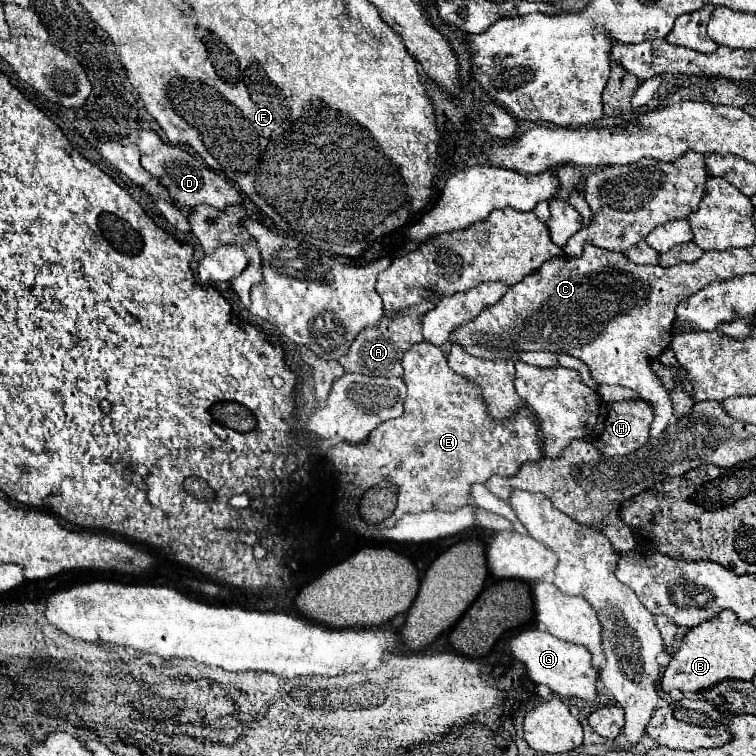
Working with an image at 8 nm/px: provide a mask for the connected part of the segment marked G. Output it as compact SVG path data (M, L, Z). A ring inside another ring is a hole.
M523 629L523 631L519 631L519 635L511 637L509 649L515 659L525 663L527 673L535 683L551 687L557 695L577 697L577 699L585 699L585 701L595 701L599 697L597 687L595 687L595 683L599 679L599 669L595 669L591 665L591 655L585 647L561 641L539 629Z

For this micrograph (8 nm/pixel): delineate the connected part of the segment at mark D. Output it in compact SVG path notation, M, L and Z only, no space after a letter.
M133 131L129 137L123 139L123 143L131 143L141 151L141 167L149 171L169 191L171 201L179 209L195 207L201 203L213 205L217 209L225 209L227 205L241 205L241 195L231 183L227 183L221 173L215 173L201 159L189 155L185 149L163 143L155 131Z

